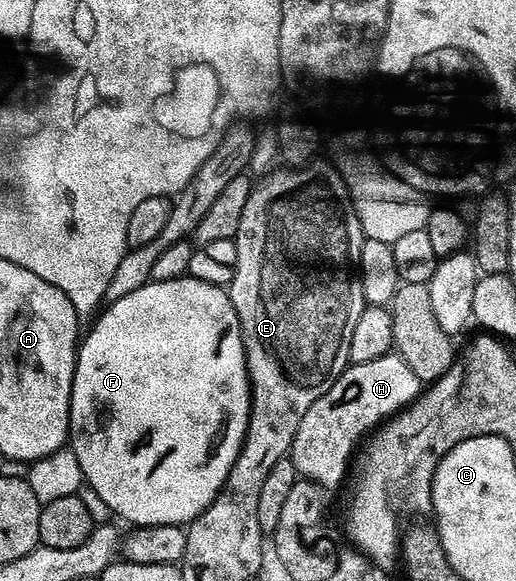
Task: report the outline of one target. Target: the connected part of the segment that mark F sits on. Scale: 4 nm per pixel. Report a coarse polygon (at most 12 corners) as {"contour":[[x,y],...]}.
{"contour":[[151,281],[78,349],[68,446],[134,527],[188,525],[240,453],[227,288]]}

